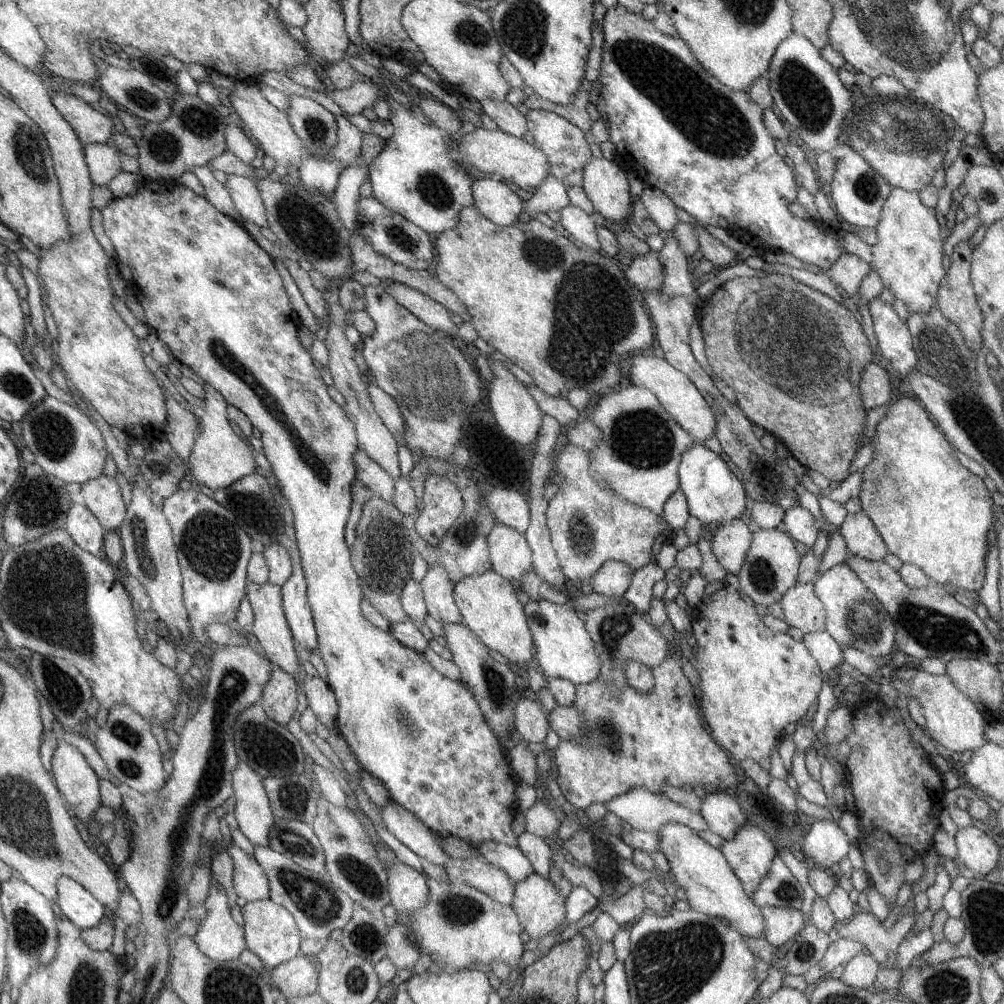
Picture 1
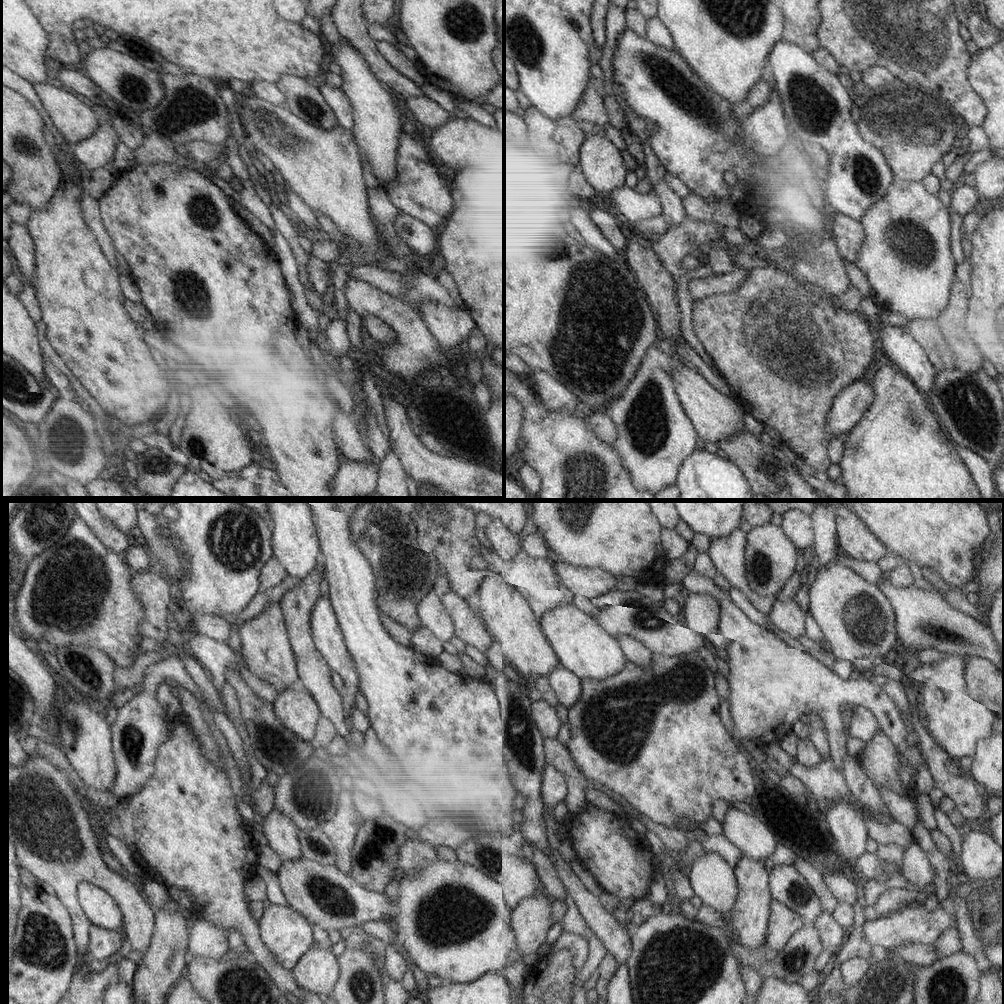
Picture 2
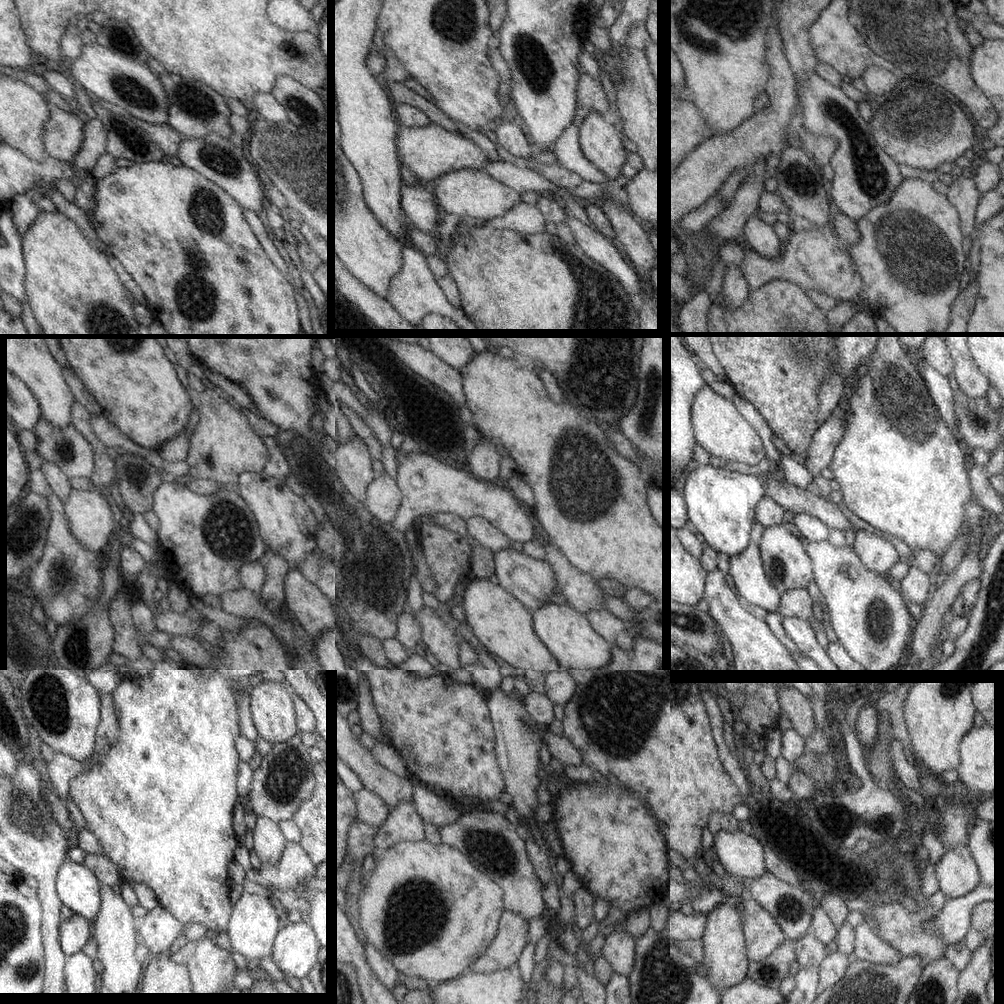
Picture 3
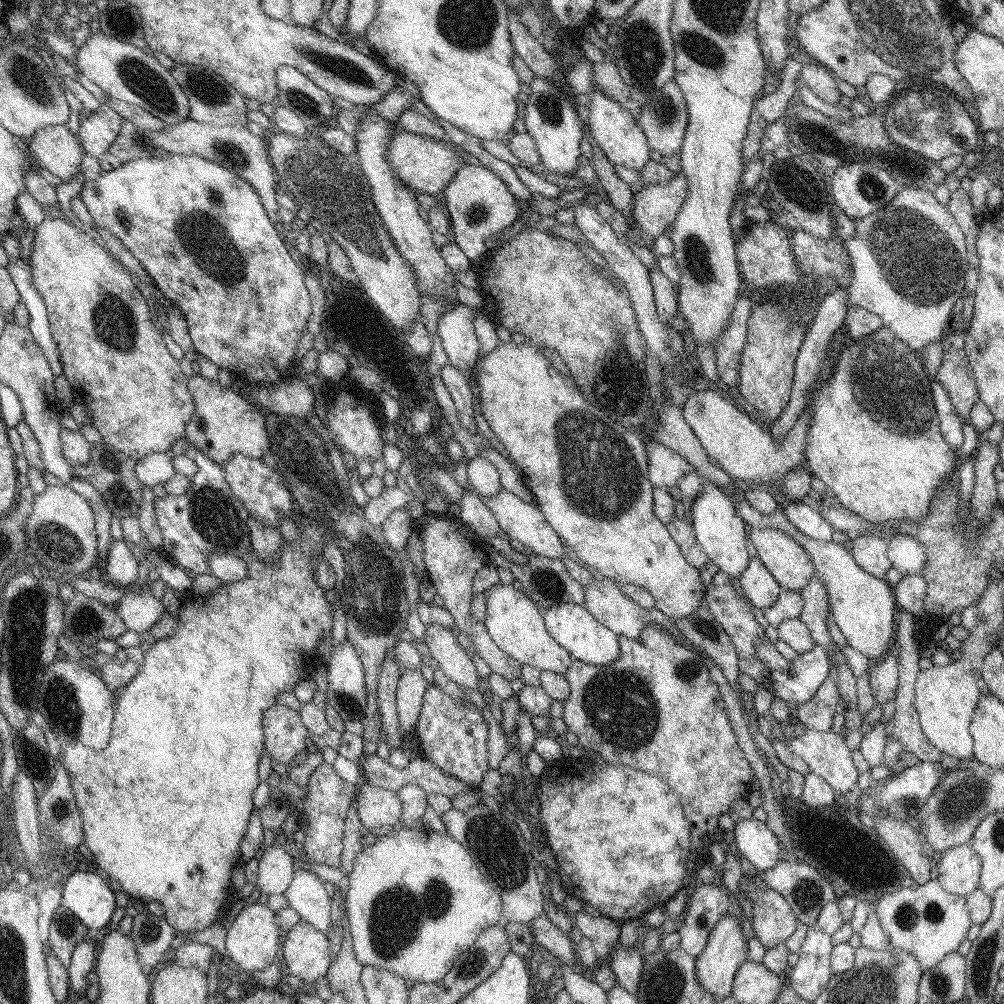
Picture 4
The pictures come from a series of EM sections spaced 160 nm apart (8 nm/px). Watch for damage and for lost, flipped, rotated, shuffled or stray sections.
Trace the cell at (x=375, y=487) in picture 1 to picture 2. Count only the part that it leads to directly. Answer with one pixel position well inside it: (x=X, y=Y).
(x=348, y=436)

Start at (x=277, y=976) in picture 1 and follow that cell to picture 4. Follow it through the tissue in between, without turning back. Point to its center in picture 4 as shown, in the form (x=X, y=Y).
(x=309, y=956)

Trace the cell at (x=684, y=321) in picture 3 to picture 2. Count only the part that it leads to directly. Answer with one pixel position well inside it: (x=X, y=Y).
(x=698, y=288)

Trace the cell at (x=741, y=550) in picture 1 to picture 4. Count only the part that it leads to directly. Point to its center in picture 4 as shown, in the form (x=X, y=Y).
(x=758, y=585)

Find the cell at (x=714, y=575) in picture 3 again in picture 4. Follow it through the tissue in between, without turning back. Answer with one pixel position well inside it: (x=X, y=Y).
(x=723, y=604)

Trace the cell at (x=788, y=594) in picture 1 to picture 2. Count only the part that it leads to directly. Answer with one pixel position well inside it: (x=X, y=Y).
(x=785, y=616)

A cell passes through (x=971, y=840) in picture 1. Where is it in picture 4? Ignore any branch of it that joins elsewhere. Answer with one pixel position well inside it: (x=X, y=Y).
(x=959, y=874)

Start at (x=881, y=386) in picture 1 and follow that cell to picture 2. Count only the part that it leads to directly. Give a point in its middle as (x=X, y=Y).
(x=850, y=407)

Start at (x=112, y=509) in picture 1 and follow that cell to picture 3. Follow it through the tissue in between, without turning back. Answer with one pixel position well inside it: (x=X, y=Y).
(x=91, y=520)

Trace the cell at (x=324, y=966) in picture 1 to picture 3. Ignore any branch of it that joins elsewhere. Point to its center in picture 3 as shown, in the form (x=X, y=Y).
(x=342, y=990)

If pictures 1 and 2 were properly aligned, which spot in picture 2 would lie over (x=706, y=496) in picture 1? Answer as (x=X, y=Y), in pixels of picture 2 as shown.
(x=702, y=489)

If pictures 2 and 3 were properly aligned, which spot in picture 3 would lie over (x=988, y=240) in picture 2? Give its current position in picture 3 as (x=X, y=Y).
(x=993, y=244)

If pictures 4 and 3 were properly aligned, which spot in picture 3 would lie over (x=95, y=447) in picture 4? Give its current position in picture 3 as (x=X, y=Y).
(x=101, y=451)

